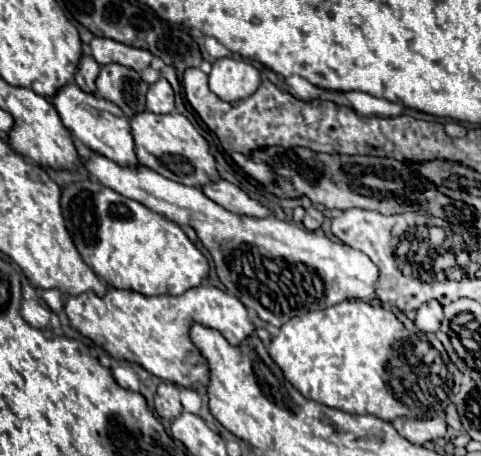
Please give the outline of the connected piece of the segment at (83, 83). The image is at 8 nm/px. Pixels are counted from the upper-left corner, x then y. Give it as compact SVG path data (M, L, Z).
M82 53L80 57L80 63L78 63L78 71L74 75L74 81L80 85L80 89L88 91L88 93L94 93L96 85L94 85L94 79L100 71L100 65L96 63L96 59L92 59L90 55Z

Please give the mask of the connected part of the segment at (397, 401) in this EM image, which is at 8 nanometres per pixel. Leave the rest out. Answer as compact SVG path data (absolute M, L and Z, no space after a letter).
M342 301L338 305L332 305L322 311L310 311L302 317L292 317L288 323L280 327L280 333L270 339L268 351L274 363L282 369L284 377L308 399L324 403L328 407L336 407L340 411L348 413L370 413L384 421L394 421L398 417L408 419L434 419L434 415L444 417L446 407L450 405L448 395L448 367L444 361L434 355L432 349L430 357L430 377L412 377L408 375L402 385L388 385L388 371L386 363L392 355L392 349L398 341L406 339L402 335L402 323L396 319L396 315L386 307L374 307L364 301Z

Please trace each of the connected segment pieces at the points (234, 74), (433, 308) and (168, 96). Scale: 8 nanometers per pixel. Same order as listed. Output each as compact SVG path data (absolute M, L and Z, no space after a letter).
M218 59L208 75L210 89L222 101L240 101L250 97L260 85L260 73L254 65L238 59Z
M428 301L416 311L416 327L424 333L436 333L442 321L442 305L438 301Z
M164 77L150 85L146 93L146 109L152 113L170 113L174 109L174 91Z

